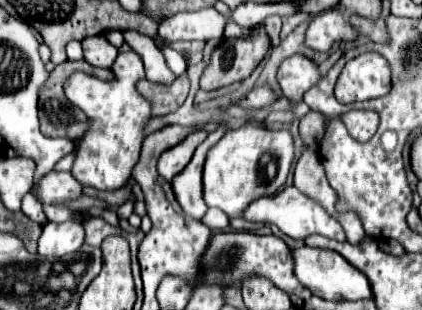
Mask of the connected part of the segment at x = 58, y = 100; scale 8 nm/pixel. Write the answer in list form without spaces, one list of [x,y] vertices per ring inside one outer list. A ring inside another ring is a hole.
[[[65,61],[61,65],[57,65],[51,75],[49,75],[49,81],[43,85],[43,91],[39,93],[39,121],[41,121],[41,133],[47,135],[47,137],[67,137],[67,139],[79,139],[83,135],[83,131],[87,131],[87,117],[75,109],[65,93],[63,93],[63,85],[67,81],[67,77],[75,71],[83,71],[87,75],[95,75],[103,81],[111,81],[113,79],[113,73],[109,69],[99,69],[99,67],[93,67],[89,65],[87,61]]]

